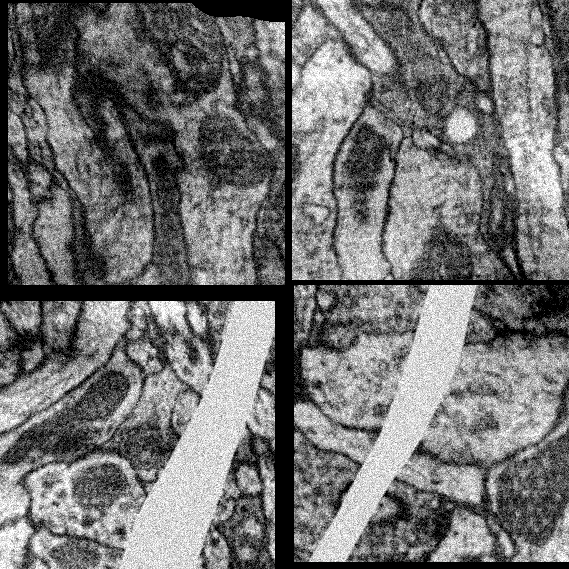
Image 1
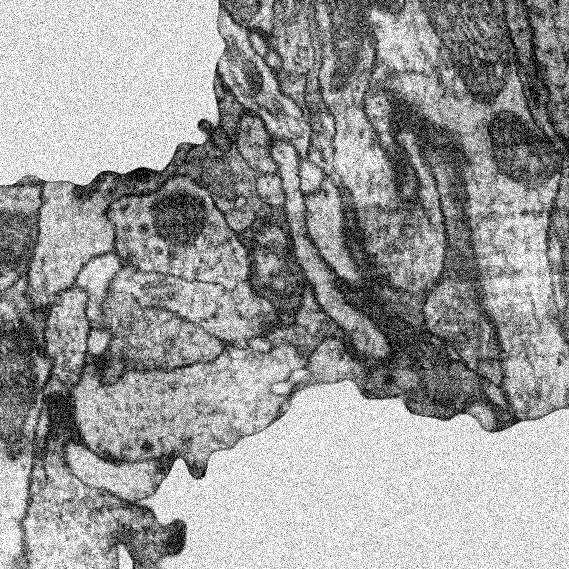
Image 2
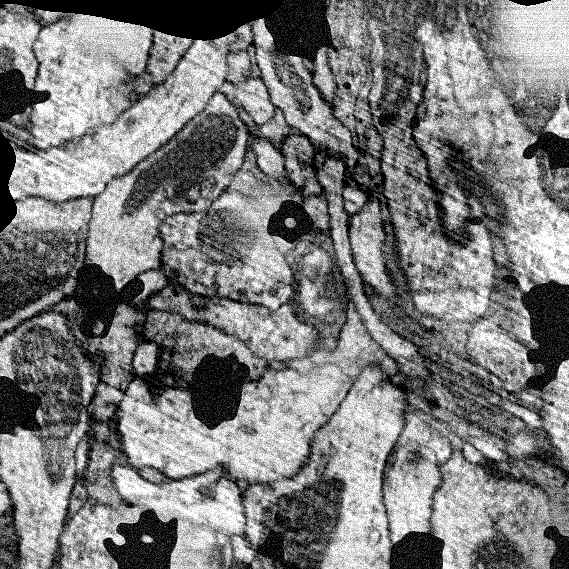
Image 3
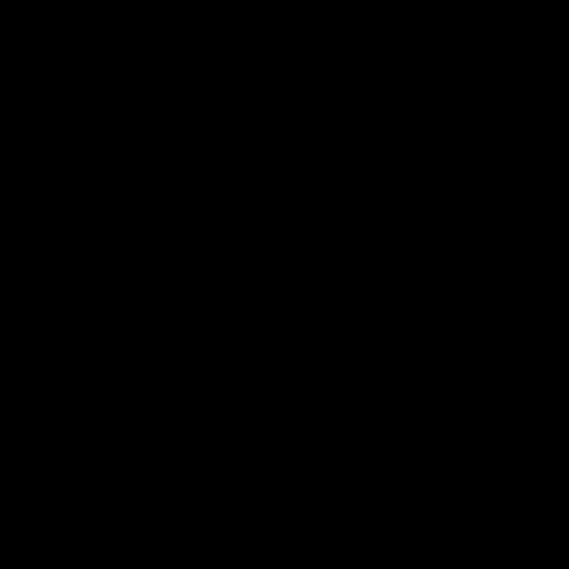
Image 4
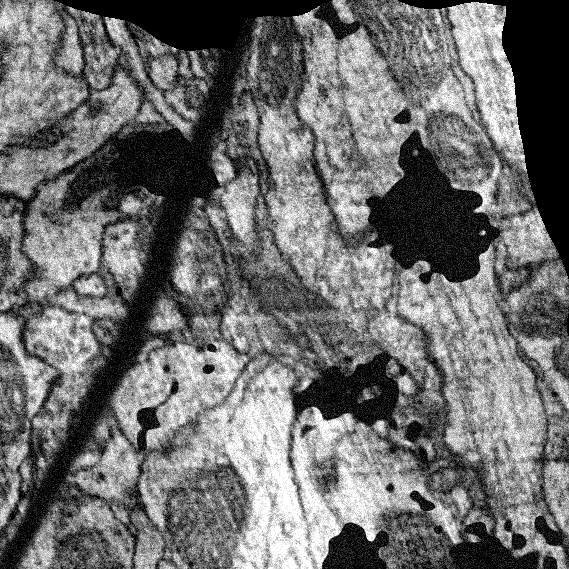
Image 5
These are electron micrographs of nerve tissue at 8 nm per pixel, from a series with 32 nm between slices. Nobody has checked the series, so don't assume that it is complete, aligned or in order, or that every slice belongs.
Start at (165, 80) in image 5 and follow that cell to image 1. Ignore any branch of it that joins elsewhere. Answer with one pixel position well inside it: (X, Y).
(137, 318)

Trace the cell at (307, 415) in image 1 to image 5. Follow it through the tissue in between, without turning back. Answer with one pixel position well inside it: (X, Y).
(115, 479)

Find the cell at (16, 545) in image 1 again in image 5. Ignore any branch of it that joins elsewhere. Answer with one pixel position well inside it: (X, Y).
(88, 286)

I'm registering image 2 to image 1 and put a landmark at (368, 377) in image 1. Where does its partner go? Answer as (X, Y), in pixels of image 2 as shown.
(134, 413)

